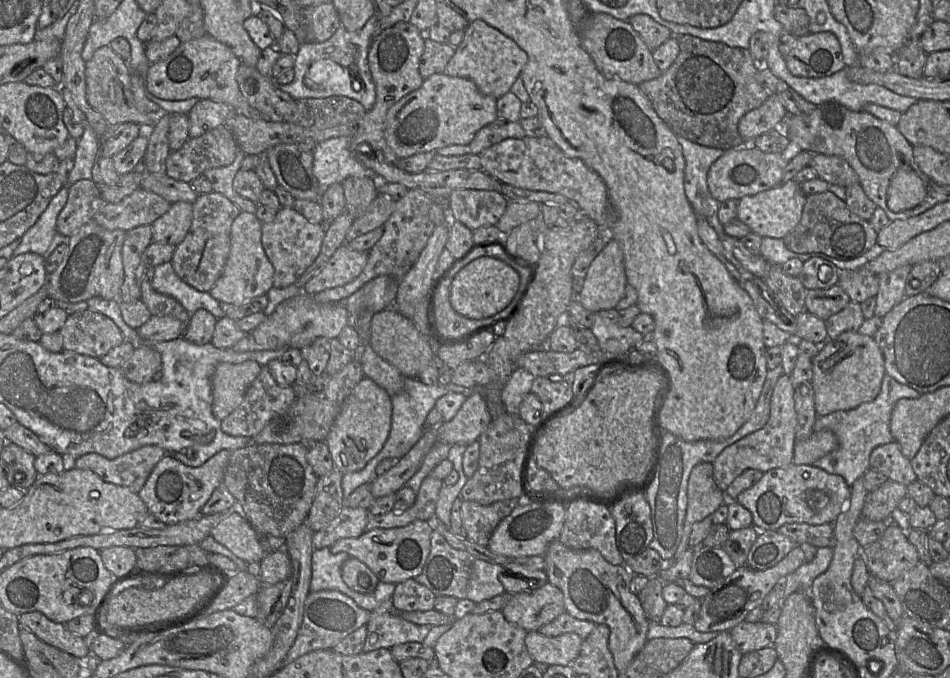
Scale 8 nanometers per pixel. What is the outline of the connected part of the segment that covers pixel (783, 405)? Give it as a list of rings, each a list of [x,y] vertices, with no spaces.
[[[790,375],[779,377],[770,399],[770,413],[767,423],[759,430],[726,447],[712,463],[713,477],[717,487],[725,492],[732,481],[748,469],[763,473],[787,466],[793,461],[797,415],[794,405],[795,388]]]

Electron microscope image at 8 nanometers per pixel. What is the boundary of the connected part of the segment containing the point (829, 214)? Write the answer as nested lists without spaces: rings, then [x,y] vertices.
[[[828,190],[807,195],[799,223],[783,241],[795,253],[822,252],[838,260],[853,260],[876,244],[877,231],[869,221],[850,211],[844,200]]]

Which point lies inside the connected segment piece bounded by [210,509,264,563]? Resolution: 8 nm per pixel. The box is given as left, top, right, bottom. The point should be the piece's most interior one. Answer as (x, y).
(234, 532)

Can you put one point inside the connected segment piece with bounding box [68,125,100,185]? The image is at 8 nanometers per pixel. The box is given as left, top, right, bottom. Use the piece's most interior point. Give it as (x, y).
(88, 145)

